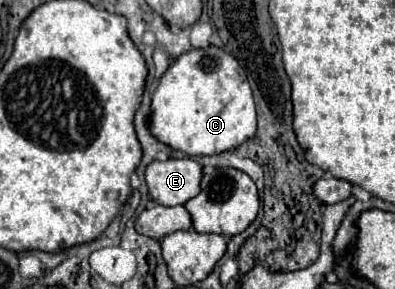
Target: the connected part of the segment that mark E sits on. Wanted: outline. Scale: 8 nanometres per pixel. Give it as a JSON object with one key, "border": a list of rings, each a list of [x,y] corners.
{"border":[[[169,158],[165,162],[153,160],[145,168],[145,182],[149,188],[149,196],[155,204],[163,204],[163,206],[185,204],[189,198],[201,192],[201,166],[193,158]]]}

